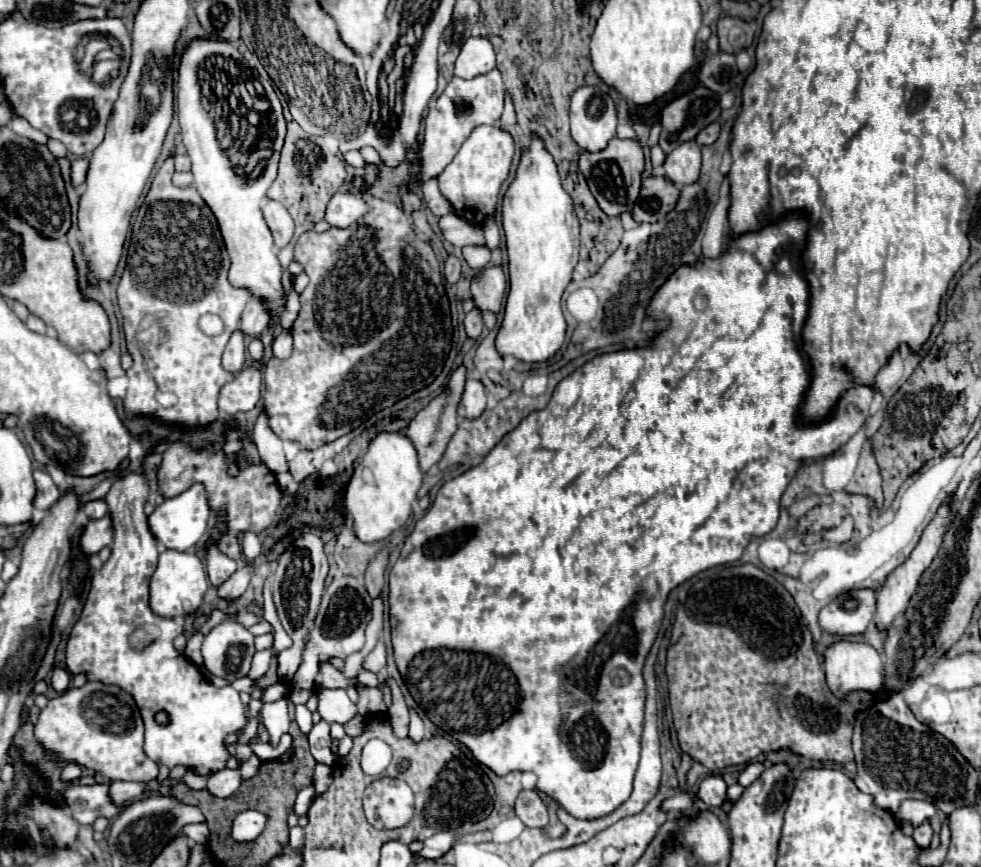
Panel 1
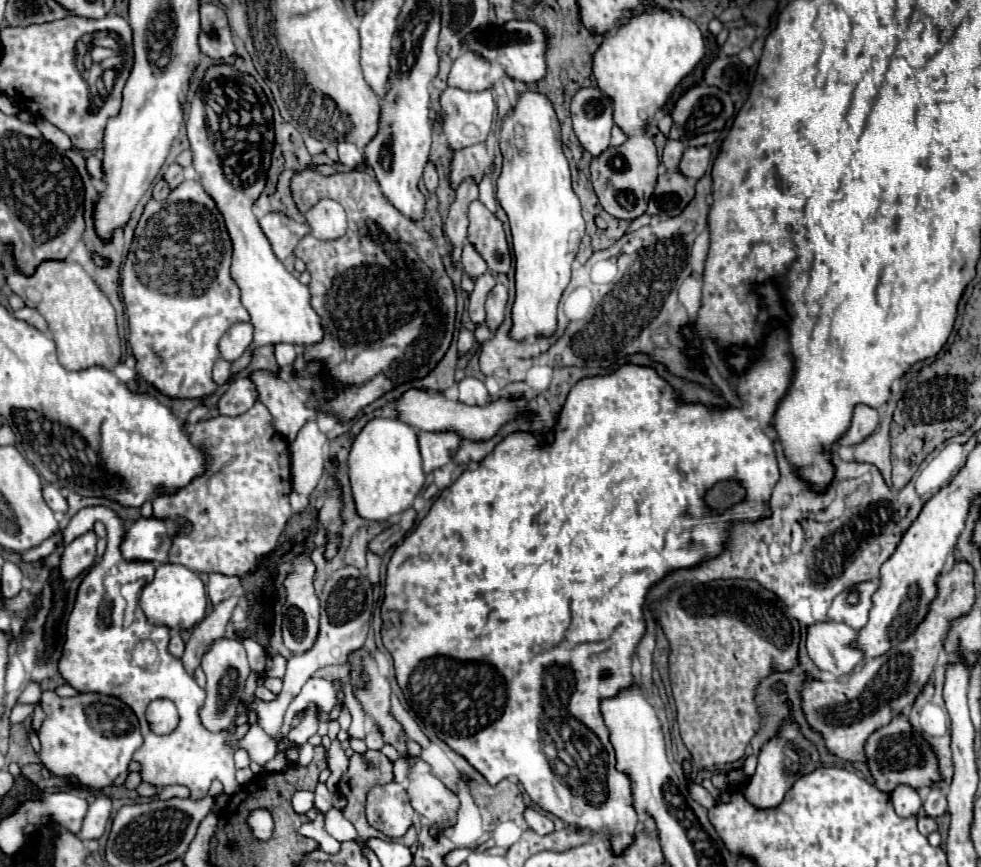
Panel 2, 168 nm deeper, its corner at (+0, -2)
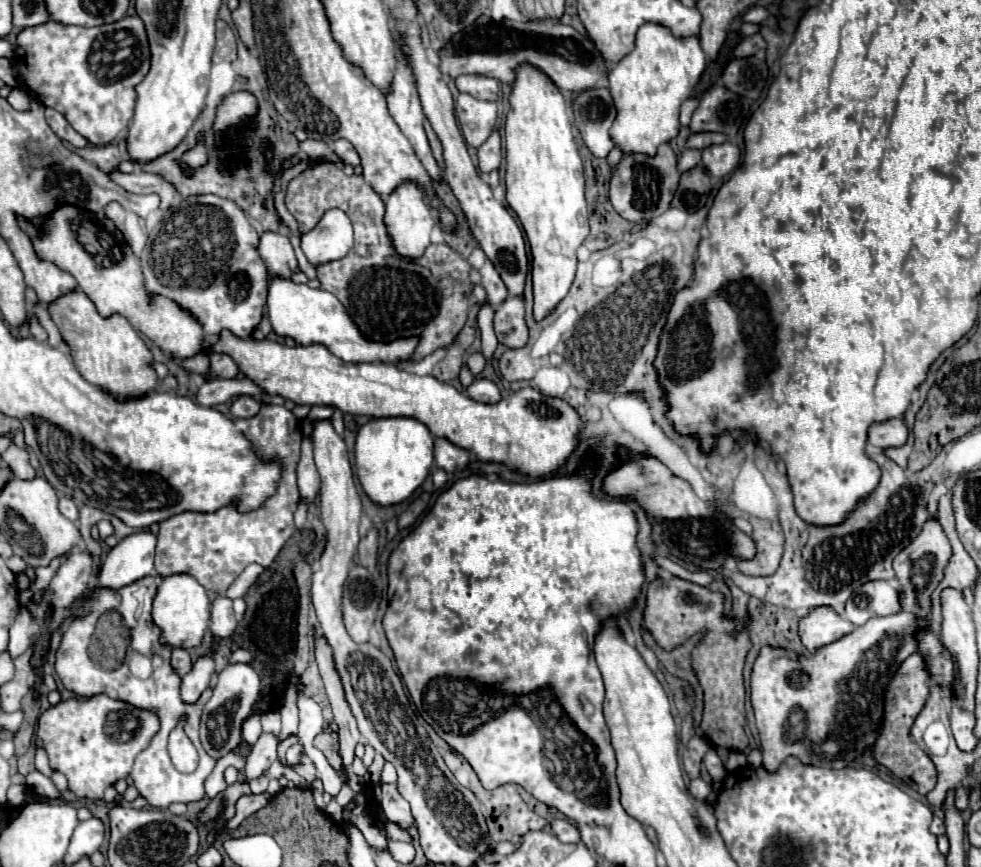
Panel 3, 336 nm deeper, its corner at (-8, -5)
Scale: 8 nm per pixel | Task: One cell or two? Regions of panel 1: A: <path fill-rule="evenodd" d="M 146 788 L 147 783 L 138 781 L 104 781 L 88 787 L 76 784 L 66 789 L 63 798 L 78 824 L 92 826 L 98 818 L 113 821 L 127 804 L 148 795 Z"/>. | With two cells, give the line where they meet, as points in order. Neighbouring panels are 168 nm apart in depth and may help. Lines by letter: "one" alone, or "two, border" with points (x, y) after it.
A: two, border (111, 782), (109, 794), (116, 802), (126, 804)

